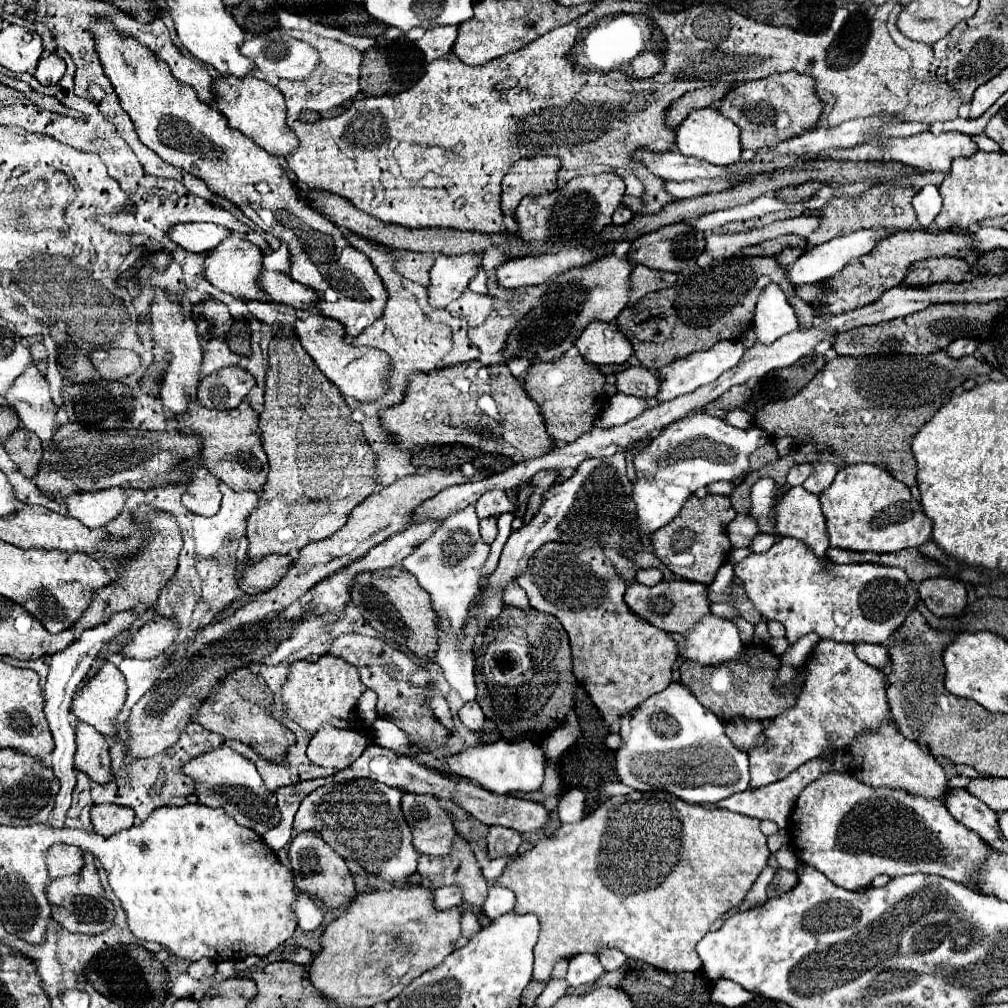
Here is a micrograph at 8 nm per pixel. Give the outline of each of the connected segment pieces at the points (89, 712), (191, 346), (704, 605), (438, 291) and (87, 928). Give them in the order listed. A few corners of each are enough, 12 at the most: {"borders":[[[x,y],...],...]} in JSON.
{"borders":[[[109,660],[81,684],[71,714],[115,736],[123,676]],[[153,288],[153,340],[171,354],[161,400],[167,414],[197,398],[201,350],[181,302]],[[633,582],[625,602],[669,634],[711,614],[707,586]],[[477,254],[437,256],[429,306],[445,308],[475,276]],[[93,854],[81,874],[49,880],[51,918],[69,932],[103,932]]]}

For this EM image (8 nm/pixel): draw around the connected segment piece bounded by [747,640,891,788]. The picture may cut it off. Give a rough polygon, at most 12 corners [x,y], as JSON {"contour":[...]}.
{"contour":[[821,640],[795,708],[747,750],[781,780],[889,720],[885,672]]}

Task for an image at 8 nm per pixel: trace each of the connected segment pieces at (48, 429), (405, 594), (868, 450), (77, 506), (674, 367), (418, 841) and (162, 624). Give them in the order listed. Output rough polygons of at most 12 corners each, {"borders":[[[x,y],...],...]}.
{"borders":[[[33,364],[3,398],[27,430],[51,440],[57,406]],[[403,568],[351,588],[361,616],[423,664],[437,652],[429,594]],[[837,356],[755,426],[885,462],[915,486],[911,442],[975,356]],[[123,488],[75,492],[65,498],[71,518],[89,528],[119,516]],[[741,342],[705,352],[657,370],[657,402],[695,392],[735,368]],[[403,796],[421,854],[453,850],[455,826],[439,798]],[[147,620],[129,634],[123,658],[155,658],[175,642],[175,622]]]}

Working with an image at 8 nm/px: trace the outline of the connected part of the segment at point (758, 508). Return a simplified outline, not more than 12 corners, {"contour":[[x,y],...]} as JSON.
{"contour":[[761,478],[751,488],[751,516],[761,532],[771,534],[777,504],[775,482]]}

